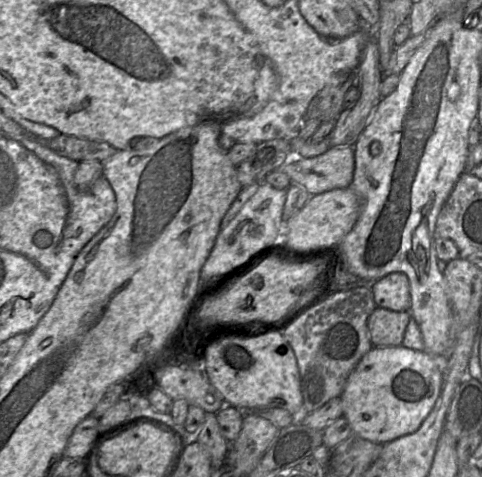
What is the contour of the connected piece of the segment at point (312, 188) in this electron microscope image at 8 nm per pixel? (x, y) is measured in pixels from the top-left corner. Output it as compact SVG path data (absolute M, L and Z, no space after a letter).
M353 146L331 147L325 153L310 157L295 157L282 164L277 170L285 173L292 183L303 186L310 195L316 195L333 189L350 187L355 169Z

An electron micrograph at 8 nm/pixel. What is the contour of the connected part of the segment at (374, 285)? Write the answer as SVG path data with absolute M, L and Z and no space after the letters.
M390 273L372 282L370 288L377 307L396 312L410 311L410 283L404 273Z

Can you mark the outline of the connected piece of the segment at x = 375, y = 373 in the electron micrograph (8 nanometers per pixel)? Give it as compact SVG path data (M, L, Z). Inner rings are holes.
M401 346L372 347L350 373L340 395L343 415L352 434L384 445L399 437L416 432L433 409L442 388L442 367L438 358Z

